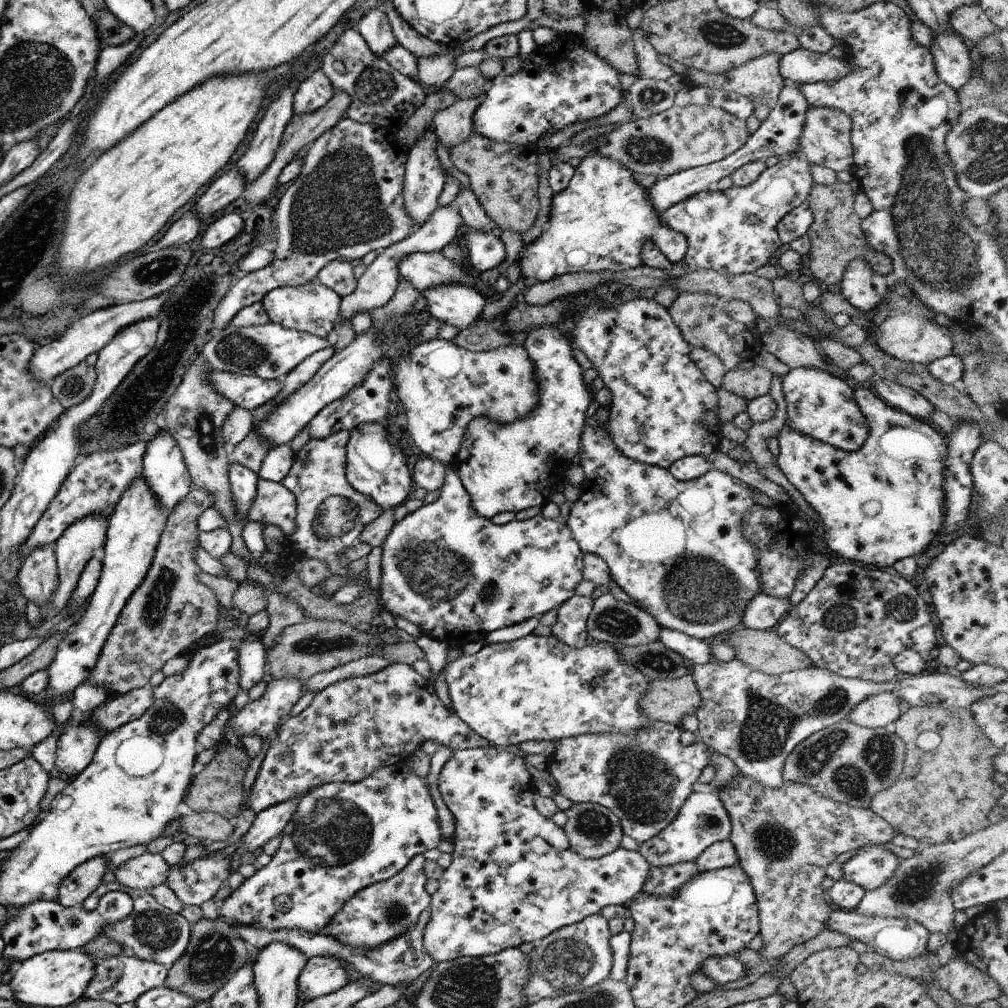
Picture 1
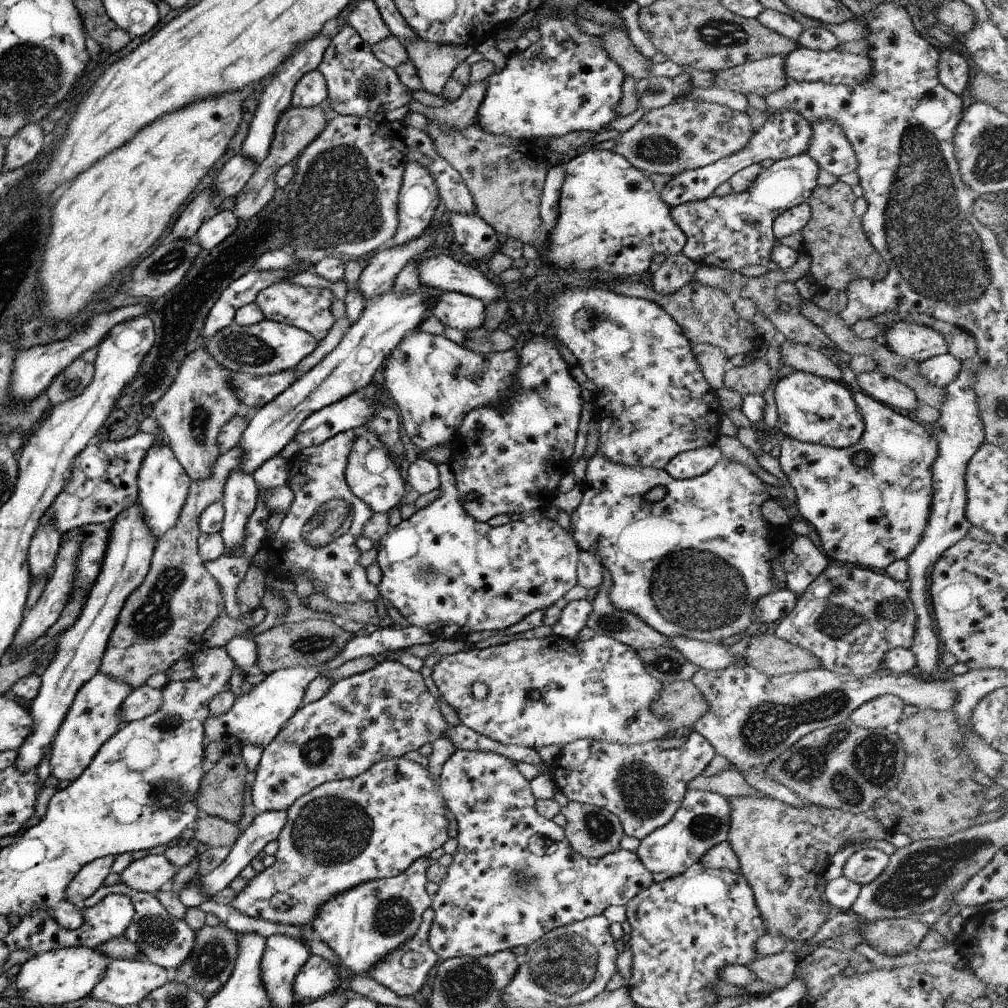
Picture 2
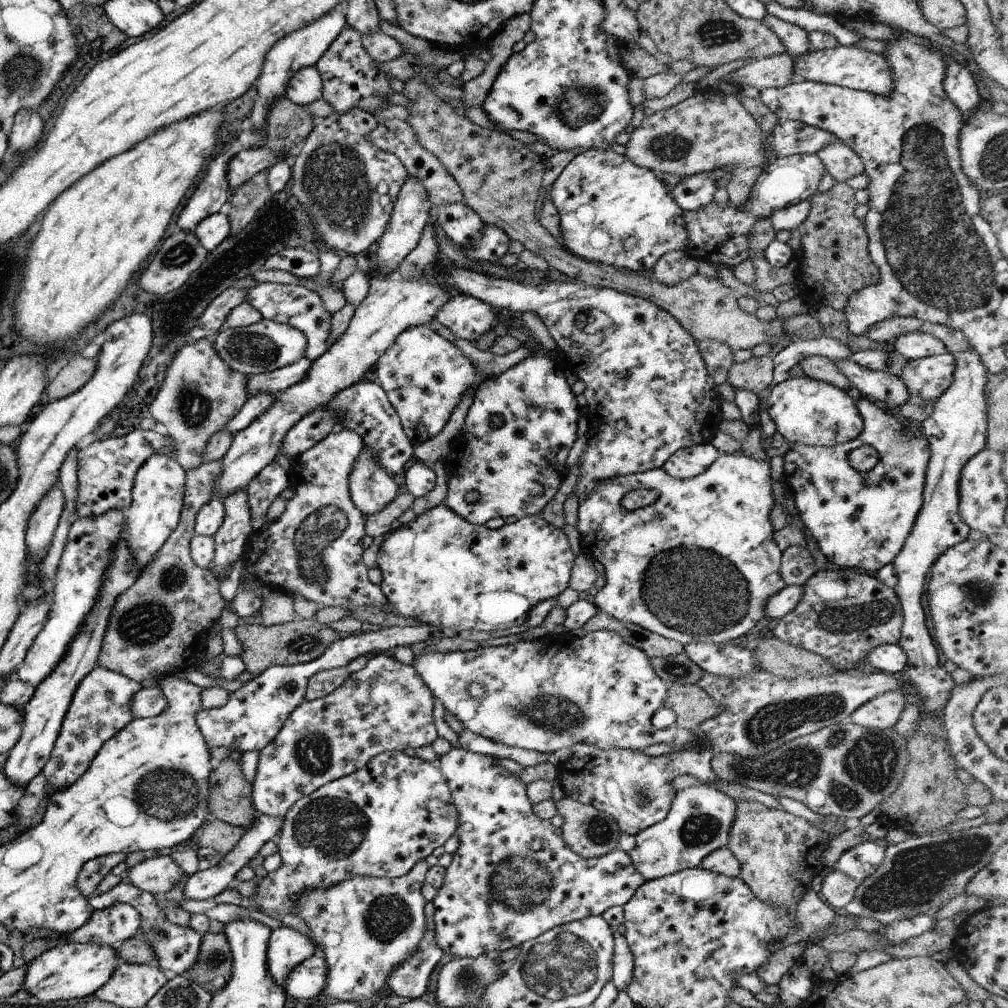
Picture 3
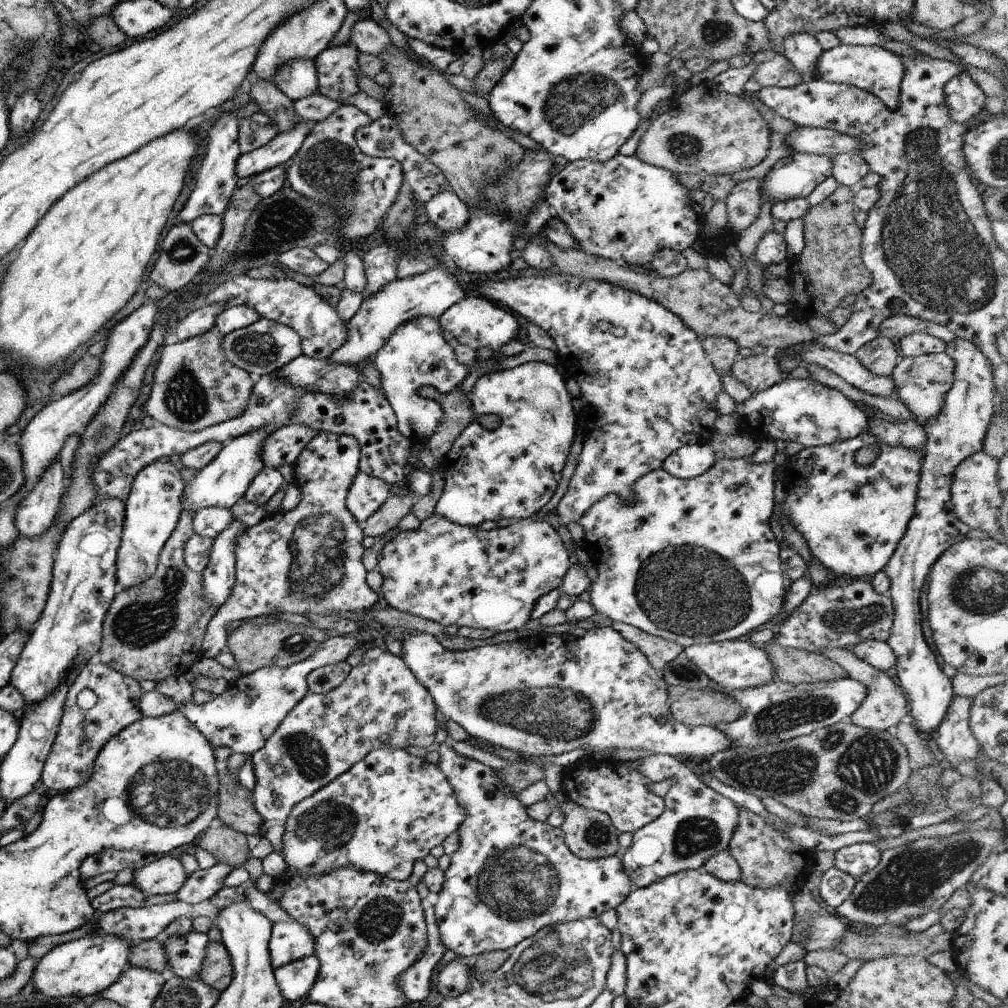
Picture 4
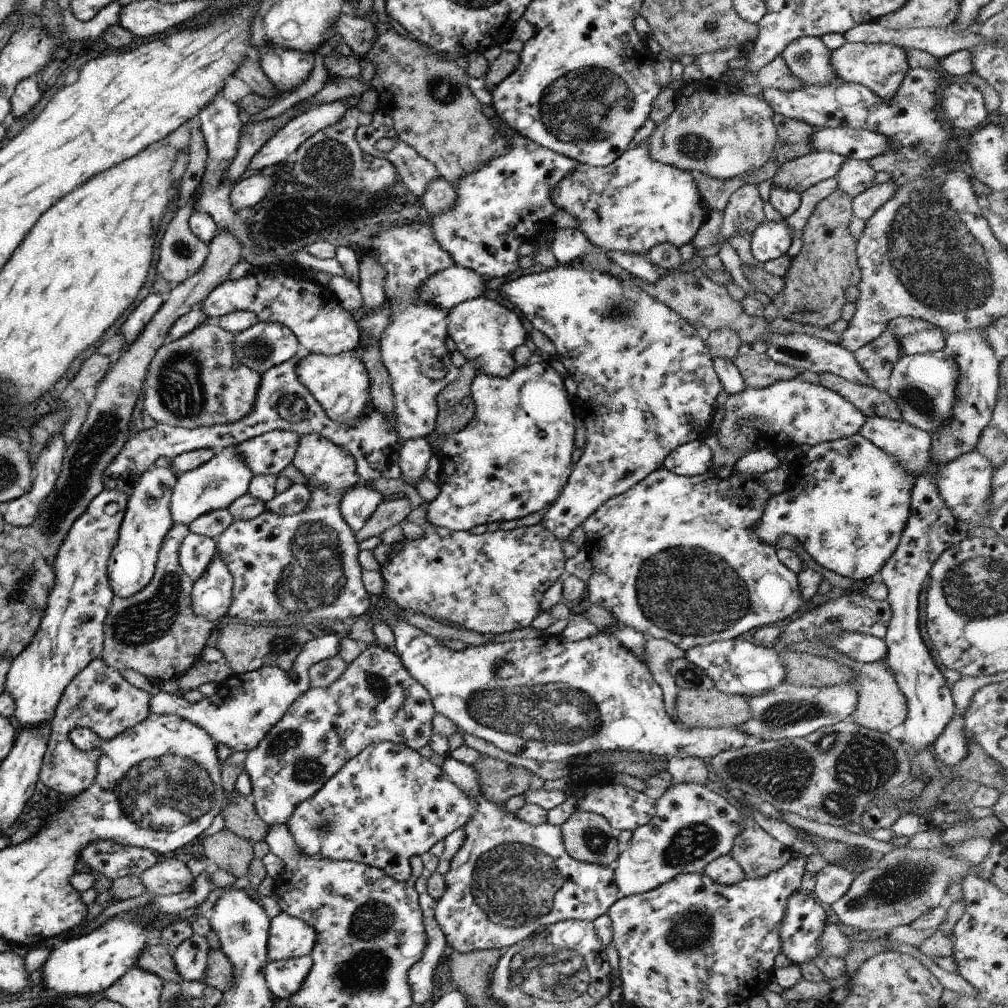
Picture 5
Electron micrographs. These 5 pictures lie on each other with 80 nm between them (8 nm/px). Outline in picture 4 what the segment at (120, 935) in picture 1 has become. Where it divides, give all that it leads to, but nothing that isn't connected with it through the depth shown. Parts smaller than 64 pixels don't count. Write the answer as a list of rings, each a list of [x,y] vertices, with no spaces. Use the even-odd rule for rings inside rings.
[[[113,885],[112,888],[90,900],[93,910],[106,911],[117,907],[145,907],[146,895],[133,885]],[[193,929],[184,935],[166,937],[161,944],[167,968],[178,977],[197,978],[207,941],[206,934],[195,932]]]

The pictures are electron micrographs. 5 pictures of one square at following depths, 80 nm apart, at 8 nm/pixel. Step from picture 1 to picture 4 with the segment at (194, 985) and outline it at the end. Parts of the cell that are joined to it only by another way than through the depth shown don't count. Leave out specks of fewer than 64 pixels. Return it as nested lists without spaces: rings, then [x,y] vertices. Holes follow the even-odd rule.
[[[207,941],[205,956],[197,978],[207,986],[221,992],[231,982],[232,966],[230,956],[221,941]]]

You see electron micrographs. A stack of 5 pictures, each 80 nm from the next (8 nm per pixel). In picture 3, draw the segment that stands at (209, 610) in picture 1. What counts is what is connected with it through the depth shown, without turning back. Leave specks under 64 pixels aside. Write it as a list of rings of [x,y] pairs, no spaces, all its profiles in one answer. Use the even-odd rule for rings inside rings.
[[[221,459],[201,463],[191,471],[184,471],[184,495],[177,526],[169,533],[167,540],[153,553],[152,559],[144,564],[137,580],[116,598],[103,635],[98,654],[98,666],[119,673],[128,679],[140,683],[142,680],[154,678],[161,680],[172,675],[178,665],[196,648],[200,648],[207,636],[207,629],[217,622],[222,613],[224,602],[218,592],[218,580],[209,568],[199,568],[190,557],[190,540],[194,534],[194,518],[197,511],[205,503],[213,499],[214,484],[222,471]]]

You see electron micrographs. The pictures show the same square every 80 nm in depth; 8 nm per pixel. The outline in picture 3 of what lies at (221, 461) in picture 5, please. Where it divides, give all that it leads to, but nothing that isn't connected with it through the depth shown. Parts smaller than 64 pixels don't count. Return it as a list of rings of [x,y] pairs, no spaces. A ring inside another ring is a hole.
[[[397,274],[387,279],[368,280],[367,296],[354,308],[345,332],[328,349],[311,361],[305,376],[277,393],[274,401],[253,419],[243,430],[236,432],[231,446],[222,456],[222,471],[214,484],[215,499],[221,502],[230,492],[247,486],[248,482],[266,464],[275,461],[287,431],[313,409],[325,407],[338,392],[361,380],[372,378],[373,366],[383,352],[400,334],[411,327],[428,325],[431,318],[449,298],[445,296],[443,282],[437,283],[432,276],[404,281]]]

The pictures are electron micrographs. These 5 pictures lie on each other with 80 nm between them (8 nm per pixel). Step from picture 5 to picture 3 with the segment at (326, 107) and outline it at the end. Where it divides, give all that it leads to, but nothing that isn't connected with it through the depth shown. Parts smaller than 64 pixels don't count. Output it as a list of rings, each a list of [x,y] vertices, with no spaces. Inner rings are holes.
[[[267,147],[257,149],[237,149],[228,160],[226,166],[226,181],[229,192],[247,182],[257,171],[279,162],[278,155],[273,155]]]

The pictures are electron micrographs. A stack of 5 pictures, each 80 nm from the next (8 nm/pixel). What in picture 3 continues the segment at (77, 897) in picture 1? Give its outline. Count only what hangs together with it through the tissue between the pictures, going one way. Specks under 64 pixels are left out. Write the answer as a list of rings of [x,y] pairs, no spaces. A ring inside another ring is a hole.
[[[117,853],[101,855],[85,862],[77,873],[76,881],[74,882],[76,888],[81,892],[80,895],[86,899],[89,898],[103,876],[110,873],[111,868],[121,861],[125,861],[125,855]]]

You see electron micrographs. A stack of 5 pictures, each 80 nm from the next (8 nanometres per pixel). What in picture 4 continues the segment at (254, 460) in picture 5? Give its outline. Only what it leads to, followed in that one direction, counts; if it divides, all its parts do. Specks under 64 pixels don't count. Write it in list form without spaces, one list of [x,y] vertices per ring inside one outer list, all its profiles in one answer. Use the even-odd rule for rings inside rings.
[[[288,424],[275,429],[263,443],[262,463],[265,467],[275,468],[282,464],[292,465],[301,449],[317,434],[318,430],[302,424]]]

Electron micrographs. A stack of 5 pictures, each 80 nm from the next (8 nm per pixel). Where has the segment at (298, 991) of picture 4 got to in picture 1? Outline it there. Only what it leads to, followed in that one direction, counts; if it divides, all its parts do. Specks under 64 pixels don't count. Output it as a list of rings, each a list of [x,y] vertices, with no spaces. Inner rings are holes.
[[[313,956],[299,972],[296,986],[305,999],[313,999],[336,992],[347,984],[347,972],[337,959]]]

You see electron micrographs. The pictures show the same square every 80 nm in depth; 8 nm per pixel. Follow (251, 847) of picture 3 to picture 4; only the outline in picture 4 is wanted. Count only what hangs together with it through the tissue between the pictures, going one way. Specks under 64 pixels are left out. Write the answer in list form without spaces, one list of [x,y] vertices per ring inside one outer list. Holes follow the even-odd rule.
[[[221,863],[206,869],[198,869],[186,876],[185,882],[176,894],[175,901],[192,905],[207,901],[223,887],[223,880],[231,870],[232,868],[229,865]]]

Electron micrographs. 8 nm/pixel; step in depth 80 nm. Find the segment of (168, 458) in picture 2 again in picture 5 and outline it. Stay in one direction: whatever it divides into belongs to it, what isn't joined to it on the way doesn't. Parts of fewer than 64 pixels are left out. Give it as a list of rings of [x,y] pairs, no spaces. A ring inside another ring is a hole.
[[[168,465],[142,472],[128,494],[125,512],[118,530],[118,539],[106,564],[109,588],[114,596],[128,597],[139,592],[151,580],[155,561],[165,534],[172,524],[169,501],[177,475]]]

